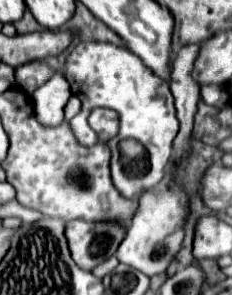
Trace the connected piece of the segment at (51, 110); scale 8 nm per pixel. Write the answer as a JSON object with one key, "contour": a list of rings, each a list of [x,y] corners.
{"contour":[[[54,73],[42,87],[32,93],[34,113],[44,125],[60,125],[64,119],[64,107],[70,99],[70,85],[62,73]]]}

